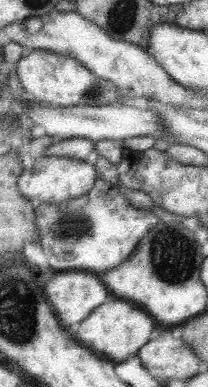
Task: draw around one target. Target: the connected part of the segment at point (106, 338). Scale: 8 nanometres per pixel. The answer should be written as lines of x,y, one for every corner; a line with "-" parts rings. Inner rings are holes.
117,298
117,301
103,302
87,316
80,323
75,337
85,347
91,347
93,351
107,355
109,359
115,359
113,362
123,362
138,355
138,351
150,340
155,323
157,322
141,308

